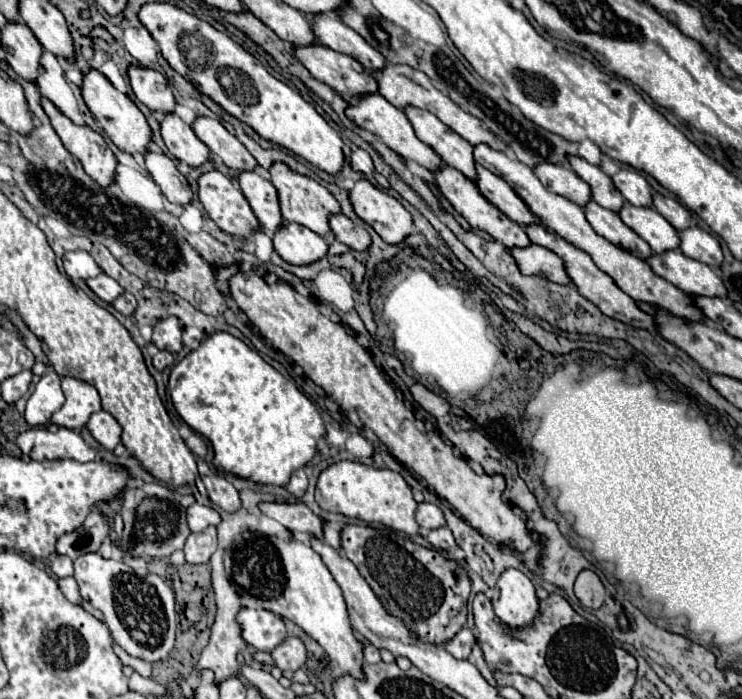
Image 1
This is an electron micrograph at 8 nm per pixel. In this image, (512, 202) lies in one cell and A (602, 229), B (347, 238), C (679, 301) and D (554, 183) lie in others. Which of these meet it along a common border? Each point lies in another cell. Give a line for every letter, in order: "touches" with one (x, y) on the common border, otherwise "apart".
A: apart
B: apart
C: touches (512, 189)
D: apart

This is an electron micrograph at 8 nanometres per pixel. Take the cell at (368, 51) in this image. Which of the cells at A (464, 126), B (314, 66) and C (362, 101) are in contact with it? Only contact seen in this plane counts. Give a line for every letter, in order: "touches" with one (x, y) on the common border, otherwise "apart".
A: touches (378, 68)
B: touches (343, 53)
C: apart

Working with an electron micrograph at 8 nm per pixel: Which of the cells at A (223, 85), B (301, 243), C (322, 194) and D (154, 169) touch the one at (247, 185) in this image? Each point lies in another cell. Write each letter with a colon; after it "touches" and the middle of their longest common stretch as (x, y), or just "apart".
A: apart
B: touches (279, 227)
C: touches (277, 200)
D: apart

